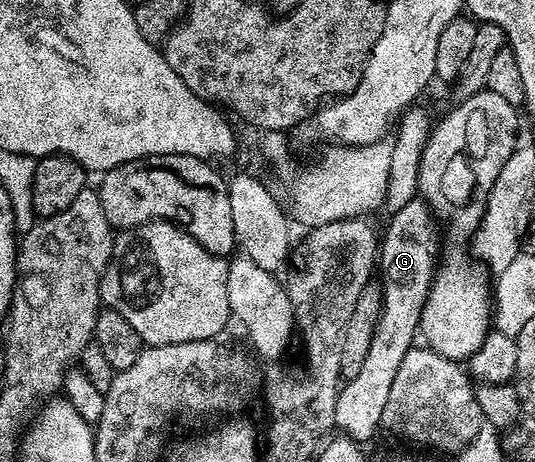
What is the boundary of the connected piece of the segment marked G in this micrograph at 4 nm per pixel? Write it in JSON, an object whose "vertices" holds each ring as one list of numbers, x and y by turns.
{"vertices":[[423,199,408,200,388,220,388,233,378,244,378,283,382,289,380,317,366,358,354,378,344,380,334,406,334,425,351,440,365,442,381,431,382,410,402,358,417,343,422,306,430,294,438,263,438,221]]}

